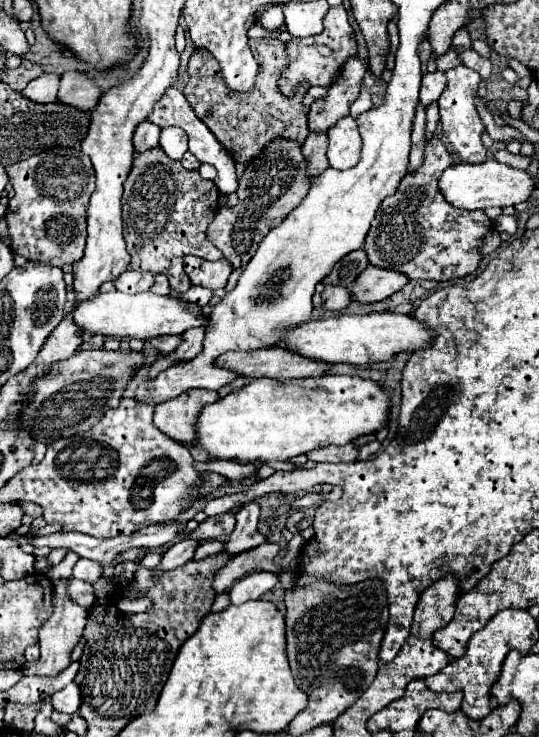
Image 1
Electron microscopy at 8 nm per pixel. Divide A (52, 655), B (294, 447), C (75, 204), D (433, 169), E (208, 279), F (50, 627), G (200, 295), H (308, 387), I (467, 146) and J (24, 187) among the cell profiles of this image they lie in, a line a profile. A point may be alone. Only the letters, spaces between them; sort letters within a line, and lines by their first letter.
A F
B H
C J
D
E
G
I

